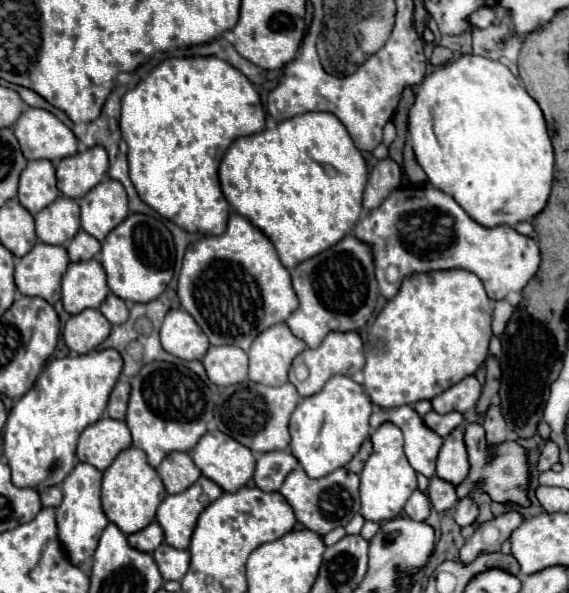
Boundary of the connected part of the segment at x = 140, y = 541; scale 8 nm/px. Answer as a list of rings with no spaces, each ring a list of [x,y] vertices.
[[[152,521],[152,523],[150,523],[148,527],[144,527],[142,531],[128,535],[128,543],[130,543],[134,549],[144,551],[144,553],[152,553],[162,541],[164,541],[164,533],[162,533],[162,527],[158,525],[158,521]]]

